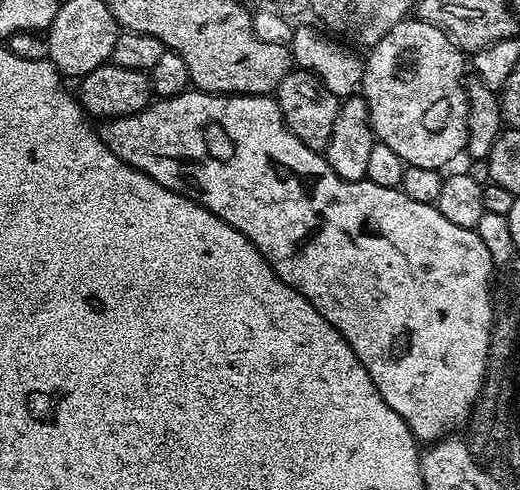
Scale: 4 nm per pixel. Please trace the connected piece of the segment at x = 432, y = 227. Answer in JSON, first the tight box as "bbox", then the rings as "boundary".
{"bbox":[99,88,495,444],"boundary":[[[190,88],[184,94],[177,94],[173,98],[163,98],[154,101],[145,110],[140,110],[138,114],[132,114],[126,118],[115,118],[104,123],[105,127],[100,127],[99,133],[101,138],[107,144],[107,148],[111,148],[111,152],[115,152],[115,156],[119,156],[119,160],[129,163],[137,170],[143,171],[144,174],[150,174],[159,184],[163,184],[163,188],[171,188],[177,194],[185,194],[188,198],[192,198],[200,202],[203,208],[207,208],[215,216],[219,216],[219,220],[223,220],[227,224],[231,224],[231,228],[235,228],[239,232],[243,232],[243,236],[247,236],[247,240],[251,240],[251,244],[255,244],[255,248],[261,255],[269,261],[269,267],[283,279],[287,286],[295,288],[301,293],[304,301],[310,302],[319,312],[319,316],[323,316],[323,320],[327,326],[332,326],[336,333],[340,334],[342,342],[346,342],[351,352],[355,352],[358,363],[365,373],[371,376],[371,380],[375,384],[375,388],[379,388],[379,396],[383,396],[383,400],[387,400],[387,404],[391,408],[395,408],[395,412],[405,421],[409,431],[413,433],[413,437],[421,444],[432,444],[446,436],[452,435],[453,430],[460,422],[468,423],[470,421],[477,399],[481,397],[481,385],[485,382],[485,364],[489,361],[489,333],[493,330],[493,300],[491,297],[491,278],[489,282],[489,274],[485,270],[494,269],[495,264],[491,260],[491,252],[487,252],[483,240],[479,240],[476,230],[468,230],[467,228],[459,228],[459,224],[451,224],[451,220],[447,220],[440,212],[437,211],[436,205],[428,206],[427,204],[419,204],[415,200],[408,198],[399,188],[392,190],[391,188],[379,188],[379,184],[362,180],[352,182],[351,180],[343,180],[333,169],[324,157],[318,151],[307,148],[307,144],[303,144],[295,137],[287,128],[287,124],[283,121],[283,112],[279,108],[276,97],[266,96],[264,94],[206,94],[204,90]]]}

